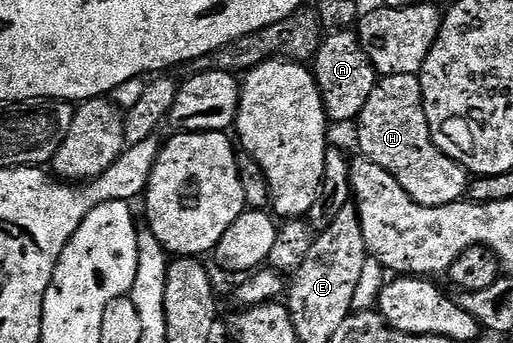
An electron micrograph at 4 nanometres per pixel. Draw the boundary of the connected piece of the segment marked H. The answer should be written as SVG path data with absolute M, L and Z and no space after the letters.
M399 73L380 77L356 118L355 128L360 155L385 168L415 203L441 207L466 197L471 183L468 171L445 156L432 140L418 75Z

